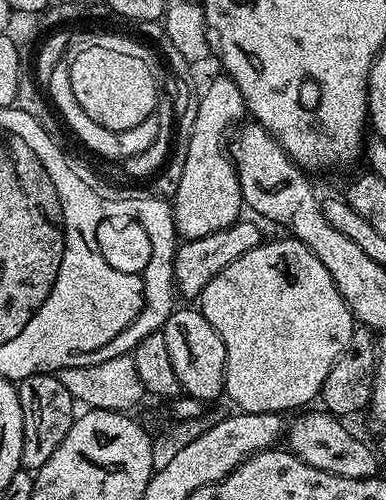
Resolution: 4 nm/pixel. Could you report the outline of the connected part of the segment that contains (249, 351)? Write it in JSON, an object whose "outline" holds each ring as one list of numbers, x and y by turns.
{"outline":[[294,236,283,237,287,238,279,238,276,242,264,240,257,248,245,252,245,256,237,256,237,260,233,260,233,264,229,264,229,268,217,272,217,276,213,276,213,280,209,280,209,284,205,284,205,288,199,293,197,299,198,310,205,316,205,320,209,320,209,324,213,324,213,328,217,328,217,336,221,336,221,344,225,344,226,397,231,397,239,405,236,407,245,414,277,414,288,412,287,410,295,410,298,406,308,405,307,407,310,407,312,405,310,402,314,398,316,401,320,397,325,384,325,376,329,376,329,368,333,368,333,364,339,359,341,352,345,352,345,348,351,342,351,337,355,335,357,329,355,317,345,304,333,276,329,276,329,268,325,268,325,264,321,264,321,260,317,260,314,252,298,238]]}

